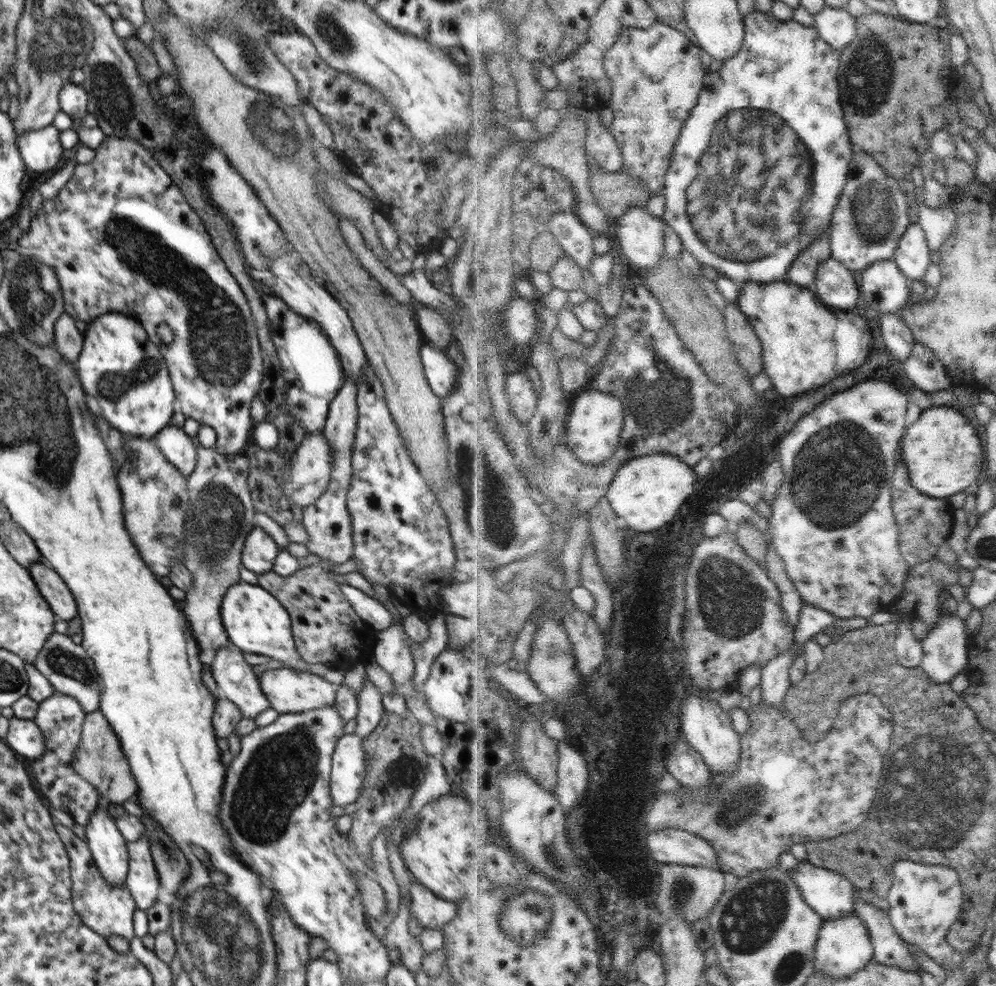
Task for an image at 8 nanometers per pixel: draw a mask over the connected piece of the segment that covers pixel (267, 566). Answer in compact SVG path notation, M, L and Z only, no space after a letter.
M255 525L253 530L249 531L243 545L243 567L258 575L272 571L273 564L281 550L262 528Z

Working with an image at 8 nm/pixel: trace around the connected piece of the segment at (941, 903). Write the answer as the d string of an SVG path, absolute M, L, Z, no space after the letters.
M900 861L895 866L895 883L887 895L885 895L891 905L889 914L894 926L900 932L900 936L912 945L916 945L924 951L933 961L942 967L948 967L952 963L955 948L947 942L947 933L963 913L962 878L957 870L949 866L930 865L916 861Z

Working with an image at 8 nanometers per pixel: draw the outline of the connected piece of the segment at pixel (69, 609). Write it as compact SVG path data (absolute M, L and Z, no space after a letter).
M43 561L30 564L28 570L57 619L72 620L77 615L77 604L72 592L56 570L52 570Z

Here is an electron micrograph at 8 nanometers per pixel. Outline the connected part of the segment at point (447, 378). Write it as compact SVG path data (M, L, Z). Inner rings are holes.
M434 344L422 345L419 353L432 392L443 400L456 385L458 366L450 360L444 349Z

